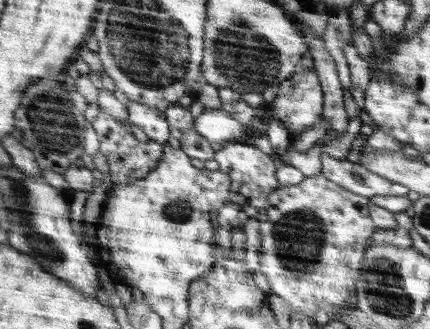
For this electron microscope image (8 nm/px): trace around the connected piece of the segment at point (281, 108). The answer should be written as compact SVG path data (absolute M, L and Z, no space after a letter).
M305 70L298 74L298 79L293 81L285 81L282 87L279 87L273 104L273 116L279 118L285 127L290 131L290 135L296 135L305 131L307 127L311 127L315 123L322 121L323 117L323 86L320 79L313 70Z

